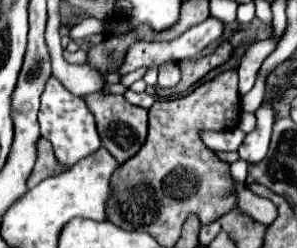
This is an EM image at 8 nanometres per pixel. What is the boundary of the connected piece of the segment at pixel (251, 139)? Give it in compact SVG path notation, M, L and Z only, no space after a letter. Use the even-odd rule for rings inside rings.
M264 100L264 104L256 110L256 118L258 118L256 132L246 134L242 146L238 148L240 158L246 160L248 164L258 164L260 160L264 160L264 156L268 152L268 144L270 144L270 136L272 136L272 124L274 124L272 100Z

